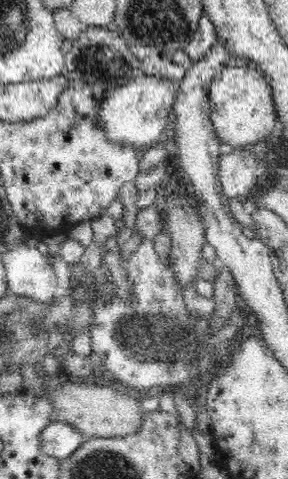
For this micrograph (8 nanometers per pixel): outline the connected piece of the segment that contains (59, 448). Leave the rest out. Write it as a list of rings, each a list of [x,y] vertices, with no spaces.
[[[54,421],[39,434],[41,452],[48,456],[65,459],[75,453],[87,438],[71,424]]]

